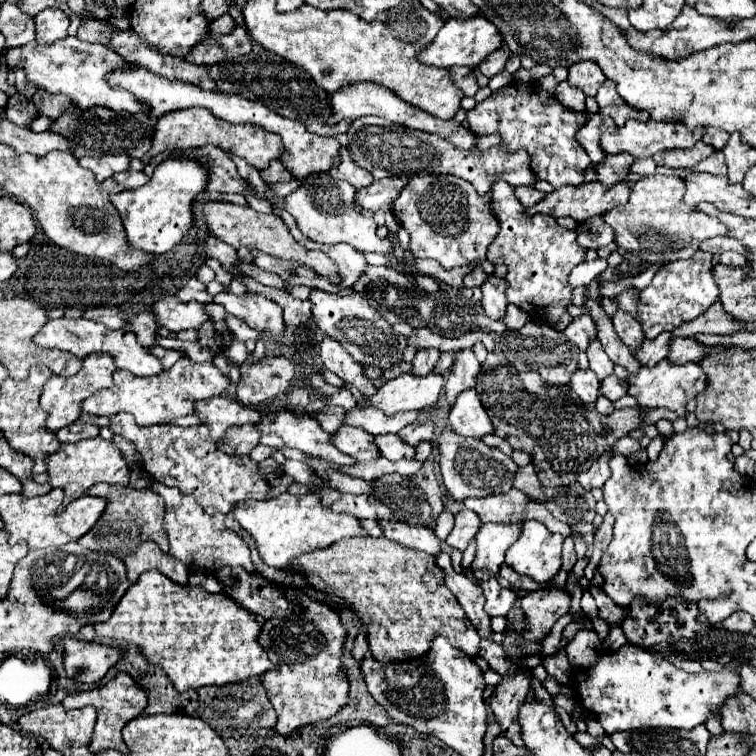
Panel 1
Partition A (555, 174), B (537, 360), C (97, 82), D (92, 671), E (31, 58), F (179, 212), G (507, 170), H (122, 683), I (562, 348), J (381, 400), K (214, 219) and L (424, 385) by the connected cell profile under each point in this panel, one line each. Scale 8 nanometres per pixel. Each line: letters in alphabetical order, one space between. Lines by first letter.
A
B I
C E
D
F
G
H
J L
K

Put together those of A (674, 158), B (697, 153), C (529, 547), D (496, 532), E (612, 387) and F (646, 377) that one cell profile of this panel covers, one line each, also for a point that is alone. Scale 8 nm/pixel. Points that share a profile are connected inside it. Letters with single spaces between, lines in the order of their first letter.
A B
C
D
E
F

